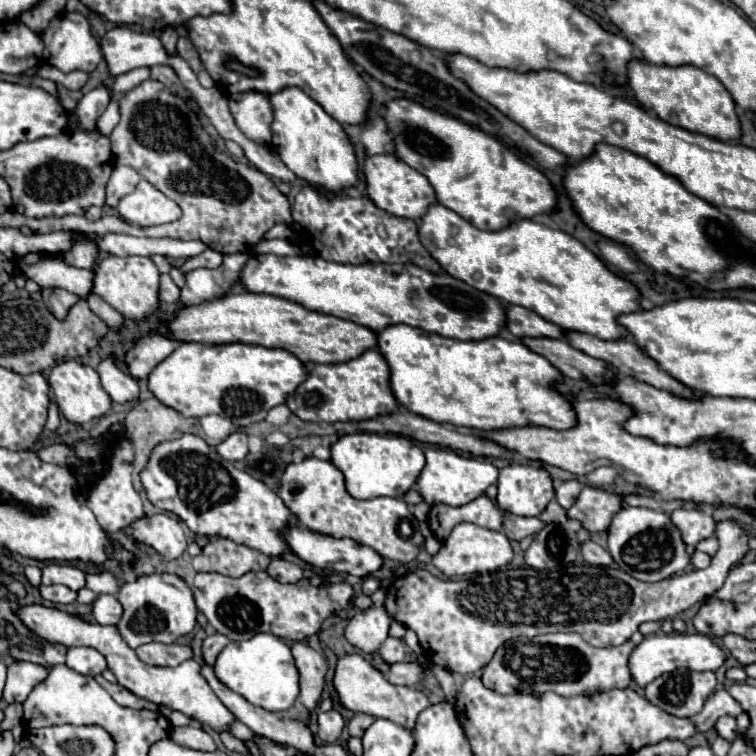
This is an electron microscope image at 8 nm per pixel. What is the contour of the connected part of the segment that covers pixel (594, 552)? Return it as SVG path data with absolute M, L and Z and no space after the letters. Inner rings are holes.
M584 541L580 545L580 553L588 565L612 565L610 553L594 541Z

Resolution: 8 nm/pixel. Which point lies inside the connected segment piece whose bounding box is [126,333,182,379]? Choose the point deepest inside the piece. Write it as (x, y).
(148, 352)

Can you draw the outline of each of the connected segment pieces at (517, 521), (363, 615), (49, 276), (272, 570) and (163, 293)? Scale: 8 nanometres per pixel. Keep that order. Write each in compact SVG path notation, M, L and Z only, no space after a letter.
M504 513L504 533L512 541L522 541L528 535L538 533L544 527L538 517L518 517L512 513Z
M370 607L364 611L358 611L348 627L346 627L346 639L354 647L358 647L364 653L374 653L380 649L384 639L388 637L390 627L390 615L384 607Z
M54 255L46 257L38 265L18 263L18 273L26 279L36 281L40 287L60 287L82 299L90 295L94 281L92 269L74 269Z
M272 559L268 565L268 575L282 583L296 583L302 579L302 569L288 559Z
M162 275L160 277L160 301L164 301L164 303L176 303L178 297L180 297L180 289L172 281L172 277L170 275Z

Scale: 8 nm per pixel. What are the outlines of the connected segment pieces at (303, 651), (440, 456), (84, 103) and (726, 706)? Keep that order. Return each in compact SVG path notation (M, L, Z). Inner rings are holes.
M292 643L290 645L296 669L300 673L300 695L298 701L306 709L318 707L322 689L324 689L324 675L326 675L326 659L316 653L310 645L306 643Z
M426 449L426 465L418 477L418 489L424 499L424 503L444 503L444 505L466 505L474 501L474 497L484 495L486 487L496 483L498 469L486 461L486 459L474 459L474 457L462 457L450 449Z
M104 87L94 89L92 93L84 95L84 99L78 103L76 111L70 115L70 127L72 129L94 129L98 117L106 111L106 105L110 103L108 91Z
M720 689L720 691L714 691L706 699L706 705L704 705L702 713L694 715L692 721L694 721L698 731L708 731L708 729L714 727L718 717L724 717L724 715L738 717L740 713L742 713L742 707L738 705L738 701L726 689Z

